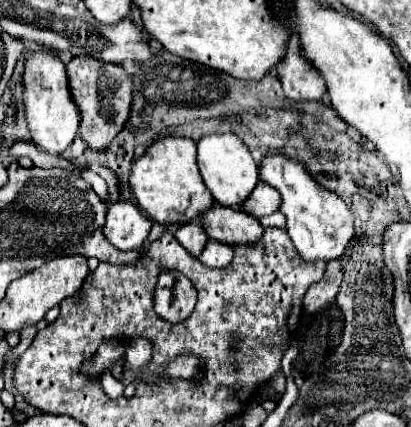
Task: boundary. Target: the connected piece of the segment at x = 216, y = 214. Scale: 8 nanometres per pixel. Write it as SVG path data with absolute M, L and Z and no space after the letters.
M214 205L202 215L202 227L210 239L226 245L256 245L260 241L264 227L258 219L242 213L242 209L230 209Z

